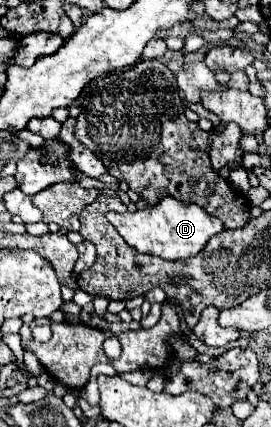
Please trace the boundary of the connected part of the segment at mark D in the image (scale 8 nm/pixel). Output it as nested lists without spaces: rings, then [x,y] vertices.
[[[165,196],[161,202],[155,206],[147,206],[143,210],[135,212],[107,212],[107,220],[117,228],[117,232],[129,242],[133,248],[137,248],[143,254],[159,256],[165,260],[185,260],[201,252],[201,248],[217,236],[219,232],[225,230],[223,222],[205,210],[201,210],[197,204],[185,204],[175,200],[173,196]]]

